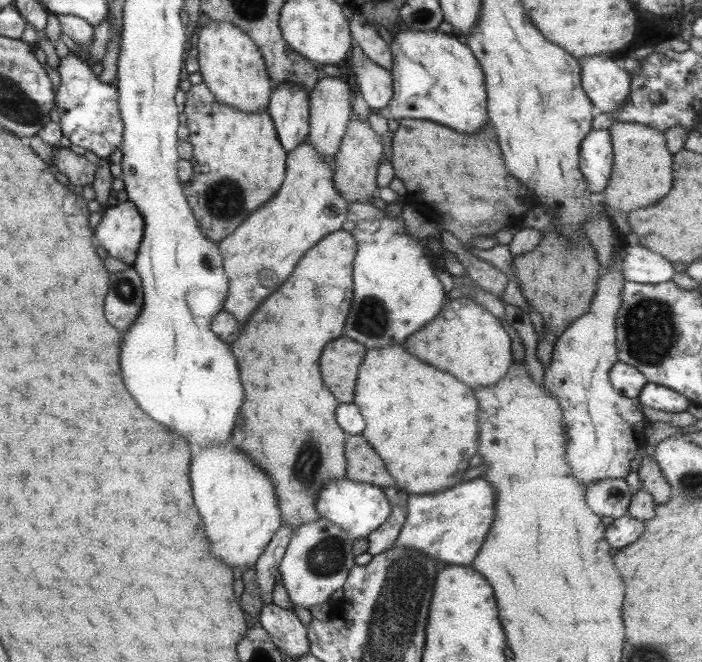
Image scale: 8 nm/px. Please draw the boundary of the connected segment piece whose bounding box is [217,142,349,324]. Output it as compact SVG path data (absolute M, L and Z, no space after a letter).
M301 142L286 152L283 184L277 194L251 212L218 246L228 290L222 310L245 324L247 316L269 296L293 270L299 258L327 234L342 228L348 202L333 186L332 165L313 150L311 142Z

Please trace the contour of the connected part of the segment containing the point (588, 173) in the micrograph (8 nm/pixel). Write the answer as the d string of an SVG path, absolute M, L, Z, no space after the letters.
M591 129L579 144L579 171L585 179L585 189L604 192L613 164L611 137L607 129Z

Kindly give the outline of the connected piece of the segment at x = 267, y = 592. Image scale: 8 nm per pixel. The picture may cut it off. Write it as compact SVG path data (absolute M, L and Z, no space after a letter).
M287 524L281 525L275 534L271 536L269 544L261 550L261 554L255 561L255 582L257 582L257 590L259 590L259 598L262 604L271 604L271 593L275 586L275 576L277 576L278 568L284 555L286 546L291 538L292 529Z

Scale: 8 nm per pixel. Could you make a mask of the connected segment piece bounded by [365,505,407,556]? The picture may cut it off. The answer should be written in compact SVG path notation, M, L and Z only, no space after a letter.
M391 505L391 512L389 516L385 518L385 522L381 522L373 532L367 534L367 549L365 552L375 556L383 552L383 550L389 550L393 547L393 542L405 522L405 516L407 516L406 506Z

